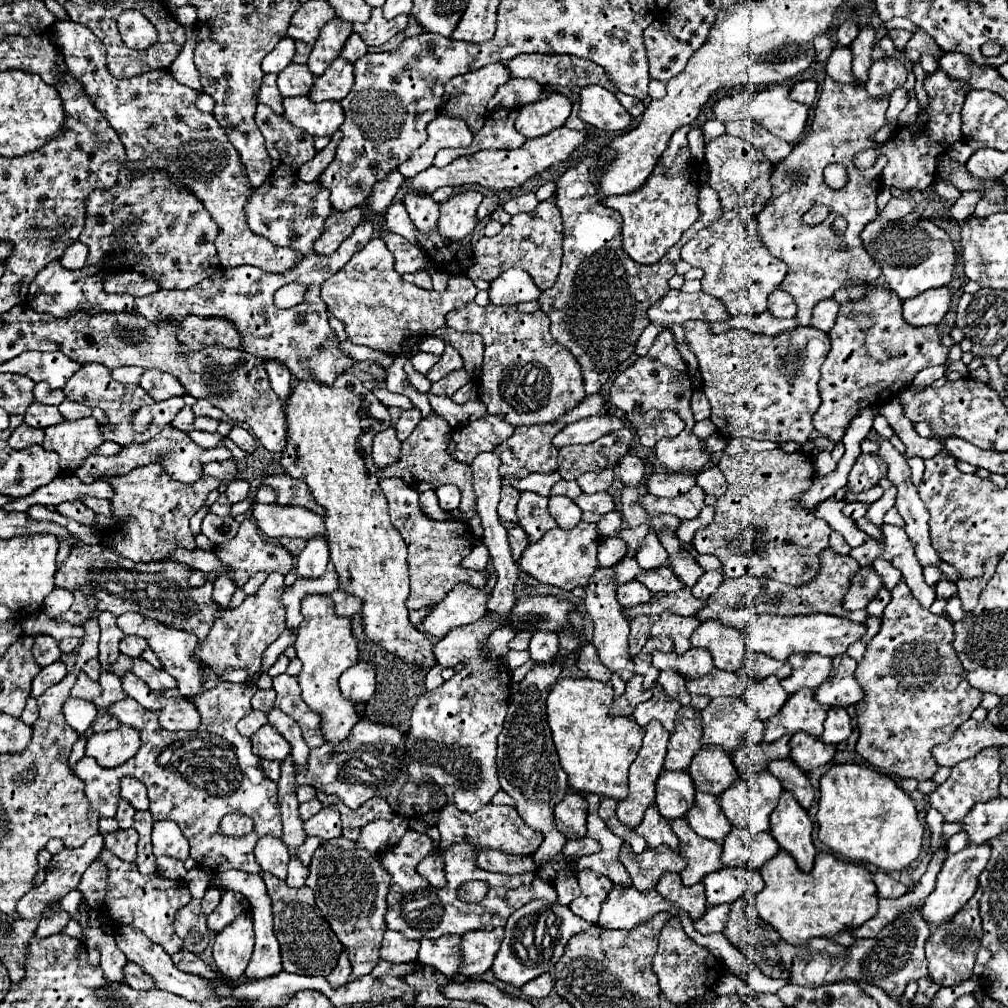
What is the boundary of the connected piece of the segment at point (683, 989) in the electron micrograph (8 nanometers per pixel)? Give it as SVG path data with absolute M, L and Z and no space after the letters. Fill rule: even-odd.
M669 919L665 927L659 933L659 949L653 957L653 971L659 977L659 987L663 995L673 1005L683 1005L691 999L703 997L707 991L715 987L719 977L725 973L725 967L715 959L705 947L699 947L695 941L689 939L689 935L679 927L679 919Z

